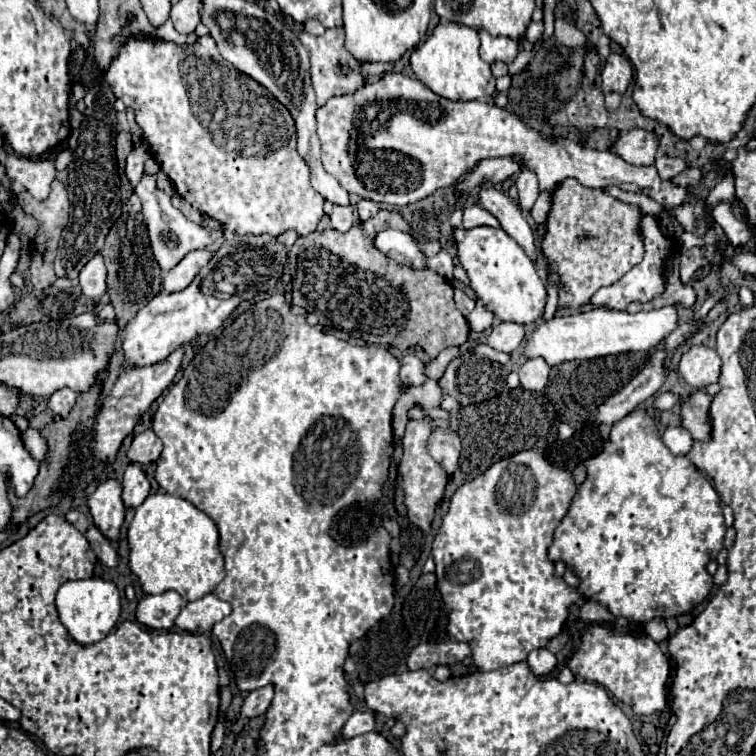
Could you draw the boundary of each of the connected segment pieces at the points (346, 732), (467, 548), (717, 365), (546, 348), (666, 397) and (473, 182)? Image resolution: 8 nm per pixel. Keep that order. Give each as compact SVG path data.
M355 712L355 714L345 722L345 726L341 728L339 738L349 740L349 738L355 738L355 736L359 736L359 734L371 732L373 728L375 728L375 714L373 714L373 712Z
M525 450L499 460L485 474L457 488L451 498L449 512L437 532L443 534L443 582L437 582L437 588L449 612L449 634L457 642L471 646L475 664L481 670L525 662L531 650L543 648L563 630L573 604L581 606L587 602L577 588L567 586L563 578L555 576L555 564L547 558L555 526L565 518L579 486L569 470L555 466L539 452Z
M703 344L691 346L679 362L679 372L685 378L685 382L699 390L717 382L719 370L721 370L721 358L713 348Z
M675 306L641 310L635 314L627 310L593 308L589 312L577 312L571 316L555 316L553 320L539 324L525 344L525 354L529 358L541 356L547 360L547 364L555 366L567 360L589 360L623 352L651 352L677 328L677 322L679 314Z
M665 392L665 394L657 394L655 396L655 400L653 400L653 404L651 404L651 408L653 410L669 410L669 408L673 408L675 406L675 402L677 402L677 398L671 394L671 392Z
M487 158L477 164L473 174L469 174L461 184L457 184L457 190L467 192L467 190L483 184L483 180L493 182L493 184L503 182L505 178L509 178L511 174L515 174L521 168L523 168L521 158Z

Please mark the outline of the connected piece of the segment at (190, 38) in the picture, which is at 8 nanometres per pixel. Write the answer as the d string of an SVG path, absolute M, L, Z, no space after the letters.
M167 20L163 26L157 28L157 38L167 40L167 42L175 42L175 44L193 44L197 40L197 34L183 36L175 30L175 26L171 26L171 20Z

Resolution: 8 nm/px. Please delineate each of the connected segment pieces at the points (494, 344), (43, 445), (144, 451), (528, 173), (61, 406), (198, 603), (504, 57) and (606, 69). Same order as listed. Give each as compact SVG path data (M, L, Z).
M501 322L487 338L487 344L499 352L513 352L525 342L525 326L515 322Z
M25 430L23 432L23 440L25 440L25 448L29 450L29 454L35 458L35 460L43 460L45 454L47 454L47 442L45 438L41 436L39 430Z
M145 430L137 434L127 450L127 458L133 464L151 464L159 458L163 450L163 442L155 436L153 430Z
M523 168L519 172L517 190L519 190L519 204L521 204L521 208L531 210L531 206L535 204L535 200L539 196L539 184L537 184L537 178L535 178L533 170Z
M61 388L61 390L57 390L57 392L49 398L49 408L51 408L57 416L67 416L67 414L71 412L75 400L77 400L77 392L73 392L73 390L69 390L69 388Z
M207 594L189 602L177 616L175 626L193 634L209 634L213 624L221 622L227 614L231 614L231 604L215 594Z
M479 30L479 36L481 36L481 58L487 62L487 64L493 64L493 62L505 62L505 64L511 64L517 56L517 42L511 40L511 38L493 38L489 32L485 30Z
M611 53L601 72L601 88L603 92L625 94L627 86L633 80L633 66L628 58L619 53Z

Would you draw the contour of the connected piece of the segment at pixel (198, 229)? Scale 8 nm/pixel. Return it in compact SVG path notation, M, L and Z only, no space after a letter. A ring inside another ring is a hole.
M143 174L143 178L135 186L135 194L143 202L143 218L145 218L145 224L147 224L149 238L151 238L151 248L153 248L153 254L155 254L163 272L177 266L191 250L207 248L211 244L211 236L203 226L187 220L177 208L173 208L171 198L163 190L157 188L153 174Z

